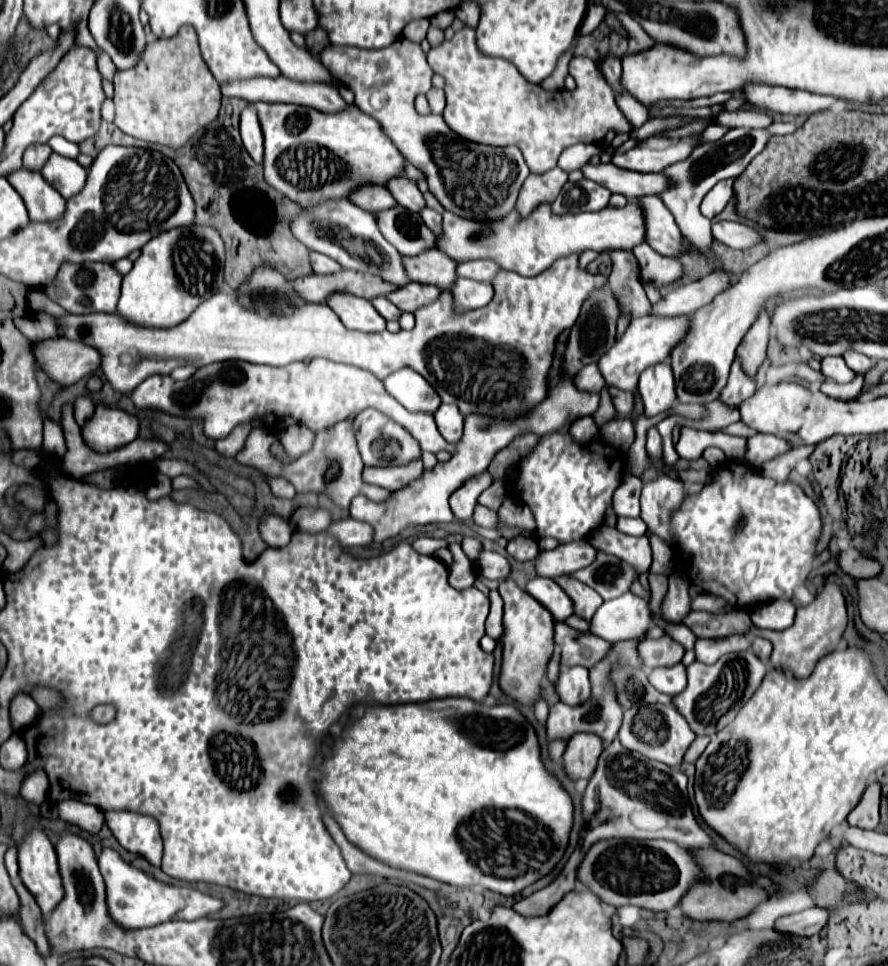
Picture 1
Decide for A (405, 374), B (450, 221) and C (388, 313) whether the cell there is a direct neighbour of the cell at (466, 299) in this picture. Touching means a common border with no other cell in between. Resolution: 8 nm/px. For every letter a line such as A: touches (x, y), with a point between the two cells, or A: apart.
A: apart
B: apart
C: apart

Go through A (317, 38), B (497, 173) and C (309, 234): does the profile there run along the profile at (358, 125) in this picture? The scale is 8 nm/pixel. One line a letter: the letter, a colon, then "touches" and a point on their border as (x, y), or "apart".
A: apart
B: touches (383, 130)
C: touches (324, 202)

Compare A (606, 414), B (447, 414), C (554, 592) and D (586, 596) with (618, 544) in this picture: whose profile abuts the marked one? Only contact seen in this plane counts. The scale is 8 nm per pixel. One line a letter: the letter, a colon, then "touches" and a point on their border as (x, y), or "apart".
A: apart
B: apart
C: apart
D: apart

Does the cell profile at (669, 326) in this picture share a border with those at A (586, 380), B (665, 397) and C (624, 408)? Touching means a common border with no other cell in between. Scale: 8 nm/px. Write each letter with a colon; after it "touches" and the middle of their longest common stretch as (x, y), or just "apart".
A: touches (601, 374)
B: touches (646, 368)
C: touches (622, 389)

